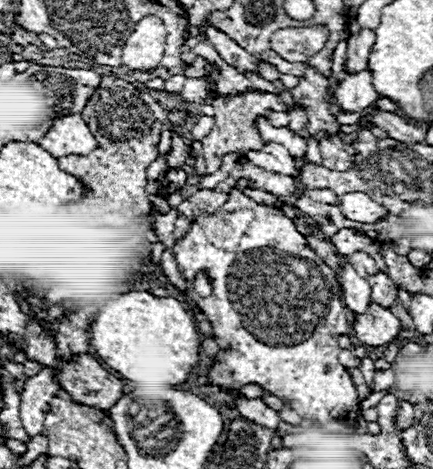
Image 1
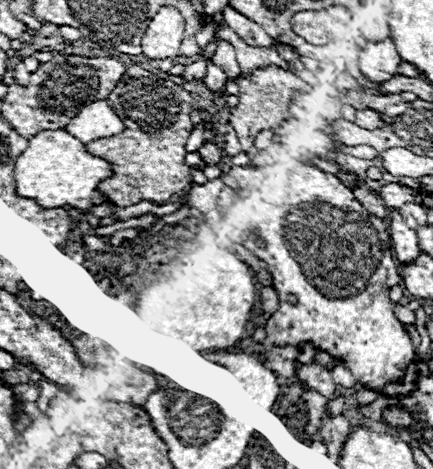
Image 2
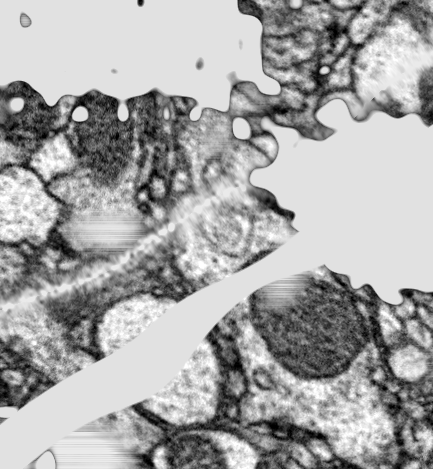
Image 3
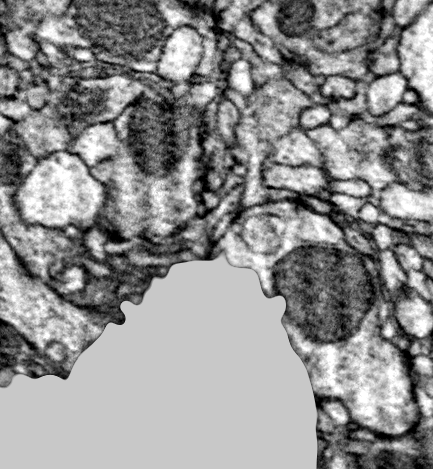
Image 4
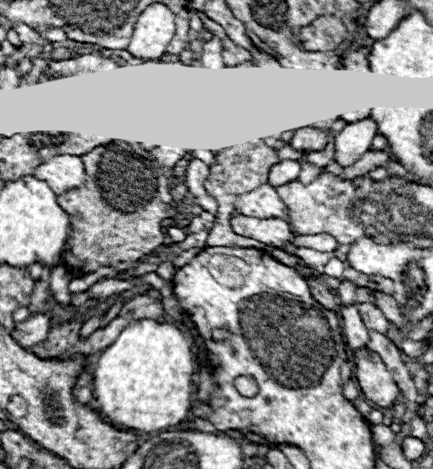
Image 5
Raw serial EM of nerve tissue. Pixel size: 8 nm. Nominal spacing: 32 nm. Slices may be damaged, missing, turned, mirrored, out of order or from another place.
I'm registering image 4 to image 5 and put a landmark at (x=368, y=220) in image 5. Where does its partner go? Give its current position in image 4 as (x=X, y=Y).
(x=400, y=166)

